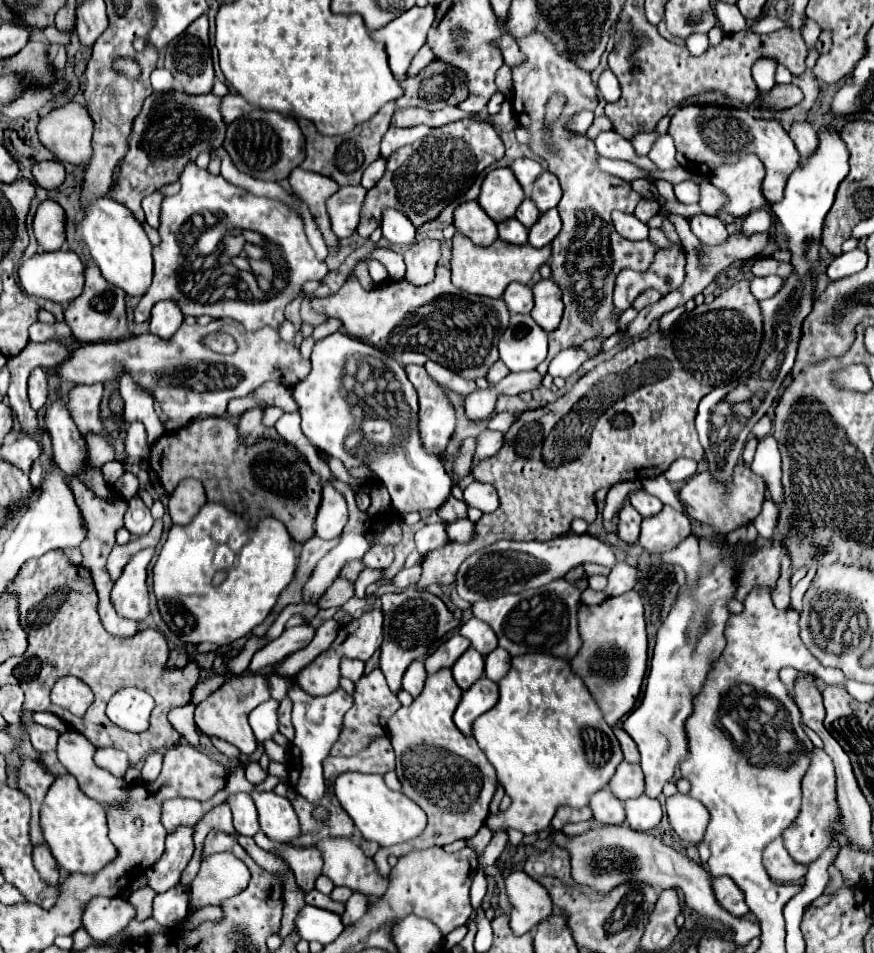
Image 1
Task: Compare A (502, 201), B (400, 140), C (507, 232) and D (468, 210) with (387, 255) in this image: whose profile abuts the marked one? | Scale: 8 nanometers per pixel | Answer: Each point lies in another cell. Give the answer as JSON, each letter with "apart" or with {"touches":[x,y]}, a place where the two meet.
{"A":"apart","B":"apart","C":"apart","D":"apart"}

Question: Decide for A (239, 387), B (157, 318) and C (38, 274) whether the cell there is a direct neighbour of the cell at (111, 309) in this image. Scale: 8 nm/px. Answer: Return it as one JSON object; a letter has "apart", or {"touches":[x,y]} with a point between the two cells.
{"A":{"touches":[107,341]},"B":"apart","C":{"touches":[79,294]}}

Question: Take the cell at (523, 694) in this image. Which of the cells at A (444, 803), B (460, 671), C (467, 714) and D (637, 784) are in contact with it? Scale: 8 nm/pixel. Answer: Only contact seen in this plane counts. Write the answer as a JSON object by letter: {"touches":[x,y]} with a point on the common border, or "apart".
{"A":{"touches":[486,756]},"B":"apart","C":{"touches":[487,710]},"D":{"touches":[614,772]}}

